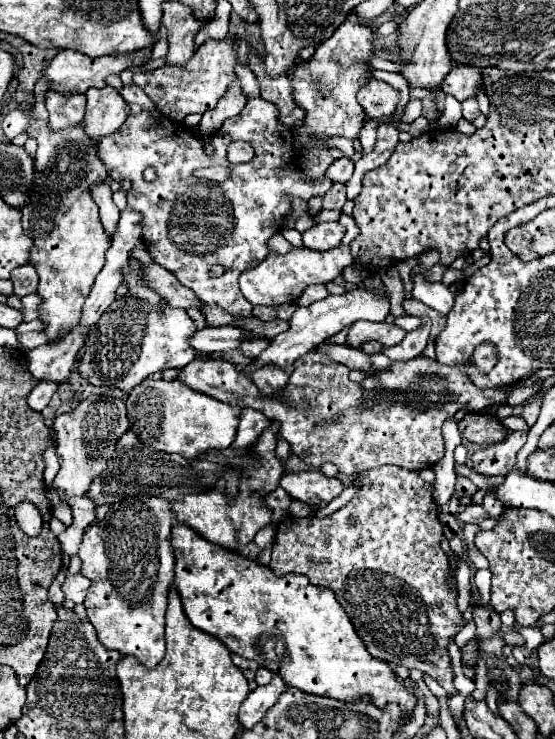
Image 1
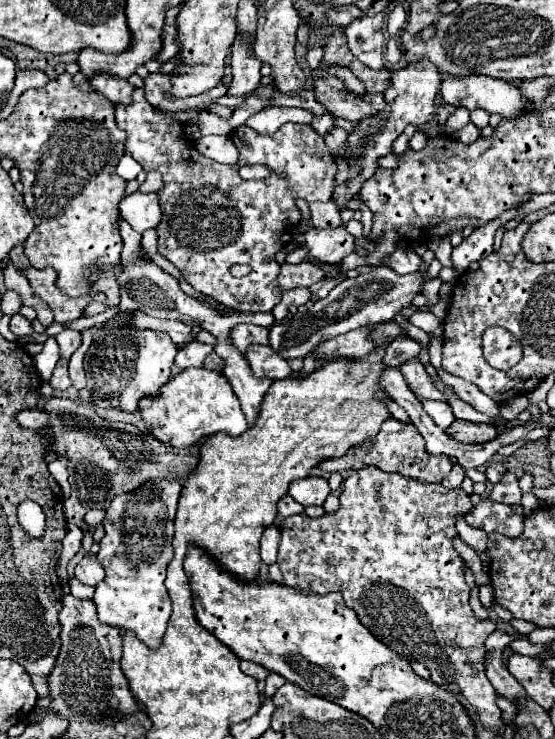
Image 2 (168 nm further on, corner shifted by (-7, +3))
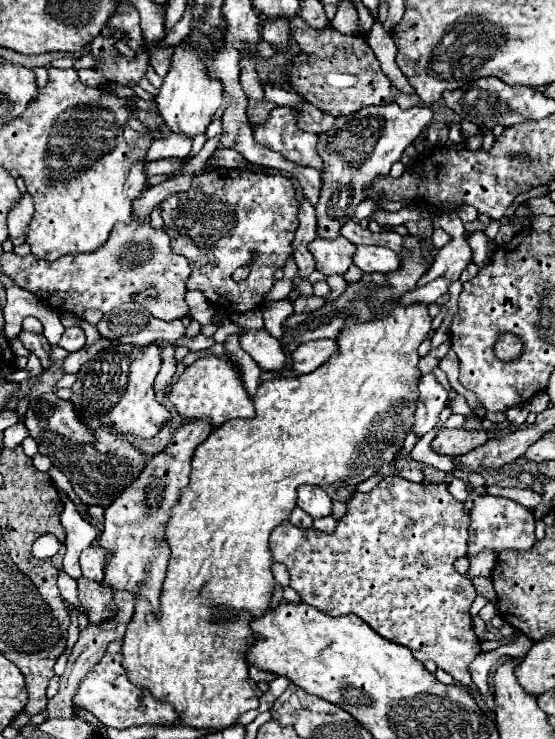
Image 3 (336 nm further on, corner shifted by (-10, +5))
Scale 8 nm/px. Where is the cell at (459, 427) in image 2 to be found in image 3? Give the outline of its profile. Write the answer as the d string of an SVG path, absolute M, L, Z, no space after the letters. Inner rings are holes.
M442 429L434 441L432 441L432 449L440 455L448 455L448 457L460 457L480 445L484 445L488 441L488 433L486 431L466 431L466 429Z

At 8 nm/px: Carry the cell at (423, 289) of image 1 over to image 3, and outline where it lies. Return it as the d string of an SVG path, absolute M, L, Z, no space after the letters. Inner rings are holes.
M358 245L356 253L352 255L352 263L362 269L364 273L380 271L380 273L390 273L400 267L400 257L388 247L378 247L378 245Z

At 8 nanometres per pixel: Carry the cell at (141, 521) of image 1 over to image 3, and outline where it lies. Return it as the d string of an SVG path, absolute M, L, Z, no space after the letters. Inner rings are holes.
M186 421L180 425L164 451L156 453L142 469L140 477L136 477L136 481L132 481L132 485L128 485L128 489L124 489L124 493L120 493L120 497L116 497L116 501L104 511L100 547L112 553L104 567L104 585L114 591L130 591L134 597L146 597L158 609L170 553L162 541L156 541L156 537L164 533L164 523L168 521L170 509L180 495L180 487L188 485L194 449L206 441L210 433L212 425L208 425L208 421Z

